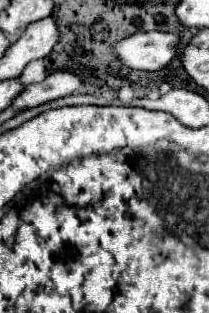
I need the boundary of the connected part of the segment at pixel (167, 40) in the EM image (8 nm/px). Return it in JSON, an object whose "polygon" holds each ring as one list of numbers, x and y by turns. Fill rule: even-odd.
{"polygon":[[138,32,112,46,114,56,132,70,162,70,178,50,178,36,170,32]]}

